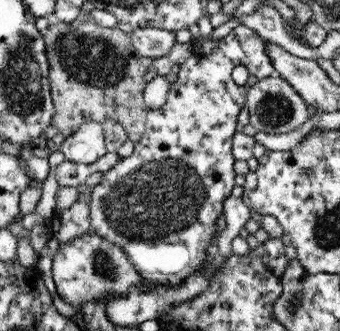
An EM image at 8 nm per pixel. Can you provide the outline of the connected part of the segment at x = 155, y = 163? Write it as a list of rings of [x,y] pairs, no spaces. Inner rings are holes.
[[[238,25],[224,39],[196,43],[192,56],[179,65],[166,104],[156,110],[149,109],[146,132],[135,142],[133,153],[120,158],[118,164],[103,173],[100,184],[92,188],[91,230],[122,248],[138,276],[142,277],[141,292],[177,289],[190,275],[198,274],[199,266],[212,255],[217,235],[216,220],[222,216],[224,199],[232,195],[235,185],[232,147],[238,113],[245,106],[248,87],[276,74],[265,52],[265,42],[255,30]],[[239,64],[249,70],[248,81],[242,86],[234,83],[230,75],[232,68]]]

